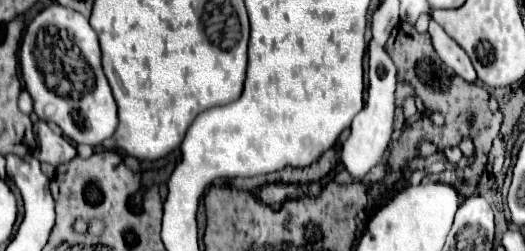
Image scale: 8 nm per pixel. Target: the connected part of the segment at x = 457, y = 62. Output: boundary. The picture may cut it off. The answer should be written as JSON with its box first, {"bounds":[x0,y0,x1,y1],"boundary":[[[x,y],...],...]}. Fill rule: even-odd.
{"bounds":[428,18,476,82],"boundary":[[[430,18],[428,32],[432,36],[432,44],[446,66],[450,66],[460,78],[467,82],[476,81],[476,70],[466,52]]]}

